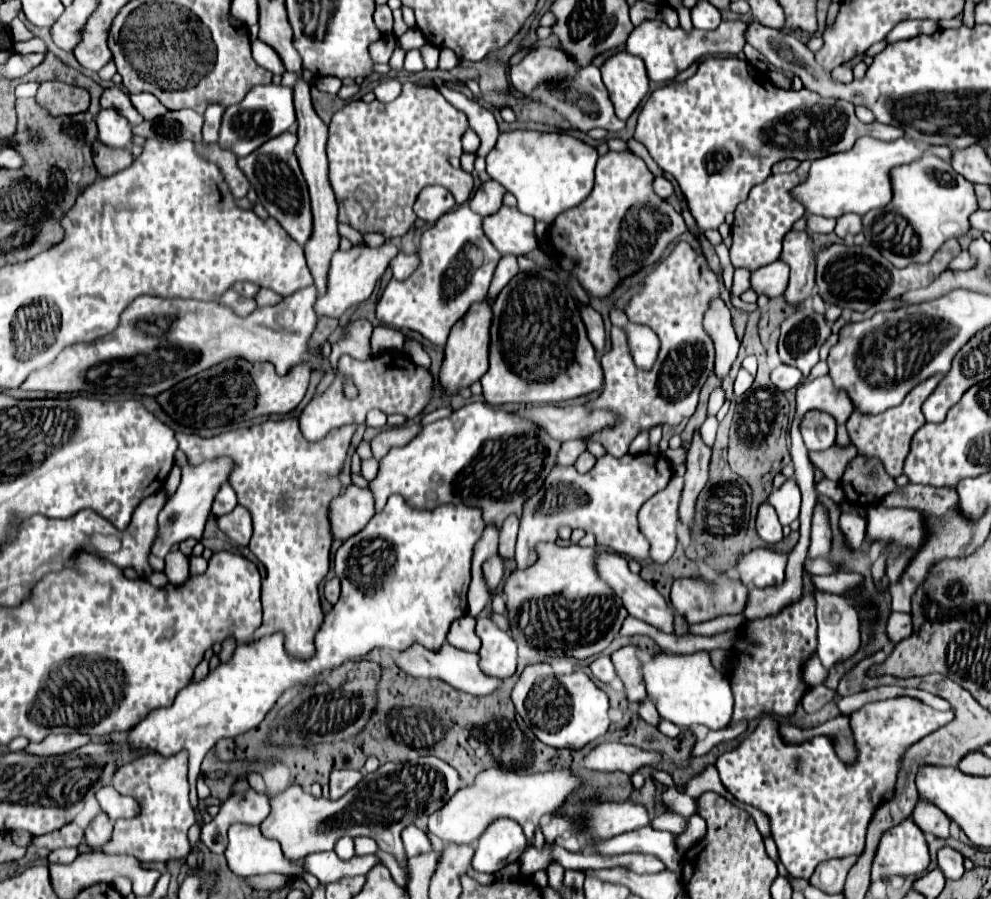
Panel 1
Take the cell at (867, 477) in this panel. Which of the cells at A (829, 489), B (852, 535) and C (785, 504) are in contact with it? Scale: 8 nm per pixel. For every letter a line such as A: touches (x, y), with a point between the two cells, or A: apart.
A: touches (842, 491)
B: touches (857, 503)
C: apart

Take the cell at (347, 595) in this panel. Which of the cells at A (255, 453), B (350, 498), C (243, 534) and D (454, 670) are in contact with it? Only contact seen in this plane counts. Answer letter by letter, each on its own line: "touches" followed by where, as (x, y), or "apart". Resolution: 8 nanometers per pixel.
A: touches (284, 642)
B: touches (361, 529)
C: apart
D: touches (423, 646)

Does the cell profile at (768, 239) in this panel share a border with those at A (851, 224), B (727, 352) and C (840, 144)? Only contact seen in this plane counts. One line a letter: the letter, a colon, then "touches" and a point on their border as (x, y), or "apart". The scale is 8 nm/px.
A: apart
B: apart
C: touches (749, 191)

